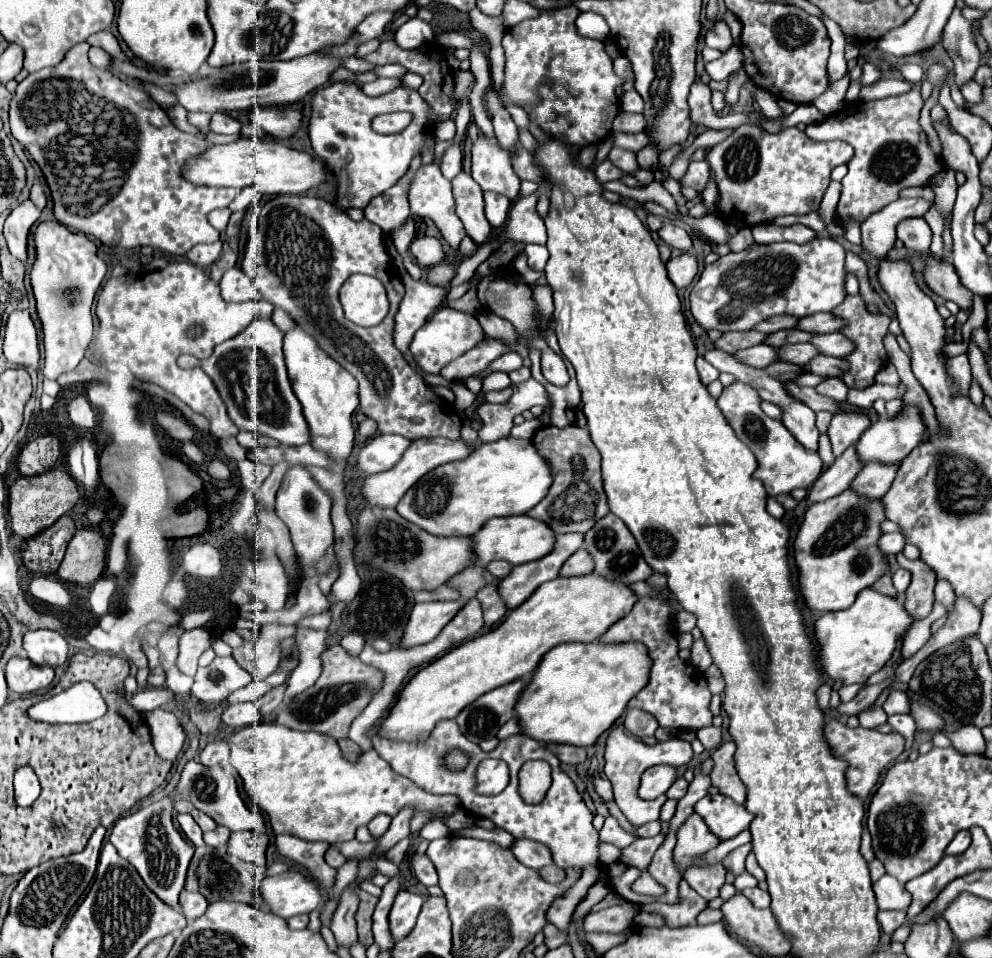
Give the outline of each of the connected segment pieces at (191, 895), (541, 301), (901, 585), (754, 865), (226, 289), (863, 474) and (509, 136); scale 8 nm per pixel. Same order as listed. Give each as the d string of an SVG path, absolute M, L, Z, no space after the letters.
M182 890L180 894L180 906L182 906L182 912L188 920L196 920L198 916L202 916L208 908L208 900L200 894L200 892L188 892L188 890Z
M536 286L534 288L534 300L538 302L540 310L544 316L552 316L554 306L552 306L552 290L548 286Z
M898 568L898 570L892 574L892 578L894 578L894 588L896 588L898 592L904 592L904 590L908 588L908 584L910 584L910 572L908 572L908 570Z
M748 854L748 860L746 860L746 870L758 880L758 882L762 882L762 880L766 880L764 878L764 870L758 866L758 862L756 862L756 856L754 854Z
M230 268L220 280L220 294L226 302L250 302L260 300L256 284L246 276L242 268Z
M868 464L868 468L862 468L858 472L850 488L852 492L868 500L880 500L892 486L894 476L896 468L884 468L884 464Z
M488 90L486 92L486 108L488 108L488 114L492 114L492 122L494 122L494 134L500 142L500 146L508 152L508 154L514 154L516 146L520 144L520 138L518 138L518 128L512 120L512 116L508 114L508 110L504 110L498 94L494 90Z

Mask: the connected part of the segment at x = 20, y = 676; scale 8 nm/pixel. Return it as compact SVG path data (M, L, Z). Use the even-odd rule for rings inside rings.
M18 656L8 660L4 674L8 688L16 694L32 694L44 690L54 680L54 668L36 666L28 658L18 658Z

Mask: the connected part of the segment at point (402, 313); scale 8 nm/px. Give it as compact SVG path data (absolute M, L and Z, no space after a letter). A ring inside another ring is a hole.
M404 276L402 282L406 286L406 296L394 318L394 332L392 332L394 346L404 354L408 364L416 372L420 372L420 376L424 376L424 380L428 384L449 387L449 382L446 382L444 378L422 372L422 368L416 366L416 360L410 356L410 350L408 350L416 330L422 328L424 322L442 306L448 290L440 288L440 286L432 286L424 280L412 280L410 276Z

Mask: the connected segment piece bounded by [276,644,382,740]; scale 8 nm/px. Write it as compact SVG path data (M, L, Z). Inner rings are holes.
M338 644L330 646L328 652L320 656L320 660L322 660L322 674L316 680L316 684L304 690L302 694L290 700L284 700L276 708L276 724L292 730L322 732L340 740L340 738L346 738L348 724L366 708L376 688L380 688L382 676L380 672L376 672L376 668L360 662L360 658L348 656Z

